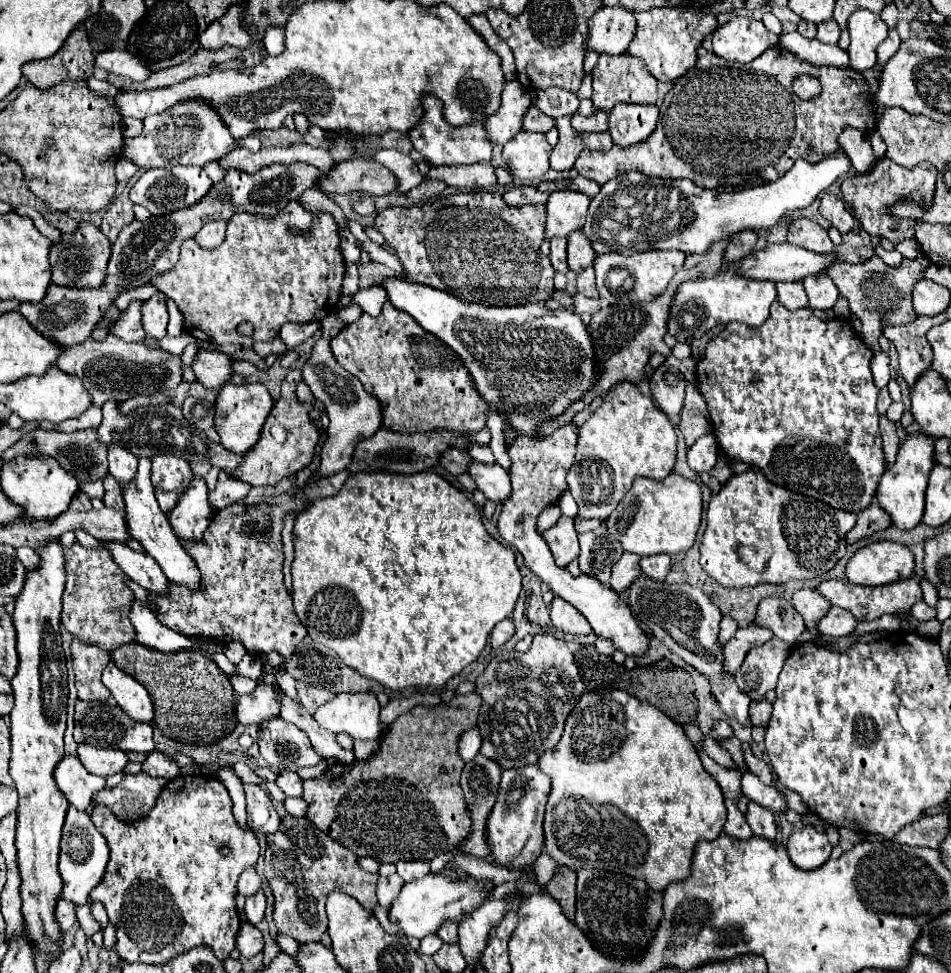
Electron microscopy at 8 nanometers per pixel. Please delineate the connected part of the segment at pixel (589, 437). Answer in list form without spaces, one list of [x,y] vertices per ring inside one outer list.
[[[619,383],[615,385],[603,403],[591,413],[591,417],[579,427],[577,439],[577,453],[575,463],[567,473],[567,485],[571,495],[579,505],[579,517],[583,519],[607,519],[611,511],[619,505],[619,499],[631,489],[635,477],[649,477],[649,479],[665,479],[675,465],[675,451],[677,451],[677,435],[663,411],[659,411],[651,397],[643,395],[637,385],[633,383]]]

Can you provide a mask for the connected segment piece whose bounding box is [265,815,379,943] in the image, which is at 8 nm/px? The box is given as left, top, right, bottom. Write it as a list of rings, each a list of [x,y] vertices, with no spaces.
[[[285,815],[279,829],[267,835],[265,877],[269,879],[269,887],[275,897],[273,921],[277,929],[299,943],[319,941],[327,931],[325,897],[333,889],[341,889],[343,893],[351,895],[367,911],[373,911],[377,905],[375,883],[379,875],[361,869],[353,851],[319,831],[307,817]]]

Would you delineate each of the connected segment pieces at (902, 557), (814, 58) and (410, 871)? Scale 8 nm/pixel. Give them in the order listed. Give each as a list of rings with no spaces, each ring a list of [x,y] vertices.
[[[879,541],[859,549],[847,563],[847,581],[855,585],[887,585],[915,573],[909,547],[893,541]]]
[[[787,33],[781,37],[781,45],[787,47],[799,59],[813,63],[813,65],[835,65],[835,67],[849,67],[847,51],[839,49],[837,45],[825,45],[817,39],[805,39],[803,35]]]
[[[421,859],[421,861],[399,861],[397,863],[397,873],[403,881],[413,881],[413,879],[419,879],[423,875],[427,875],[431,869],[429,869],[429,861],[427,859]]]

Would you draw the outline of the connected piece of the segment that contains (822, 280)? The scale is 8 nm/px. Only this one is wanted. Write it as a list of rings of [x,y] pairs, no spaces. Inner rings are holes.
[[[811,275],[803,279],[805,291],[809,297],[809,307],[813,309],[831,309],[839,297],[839,289],[827,275]]]

